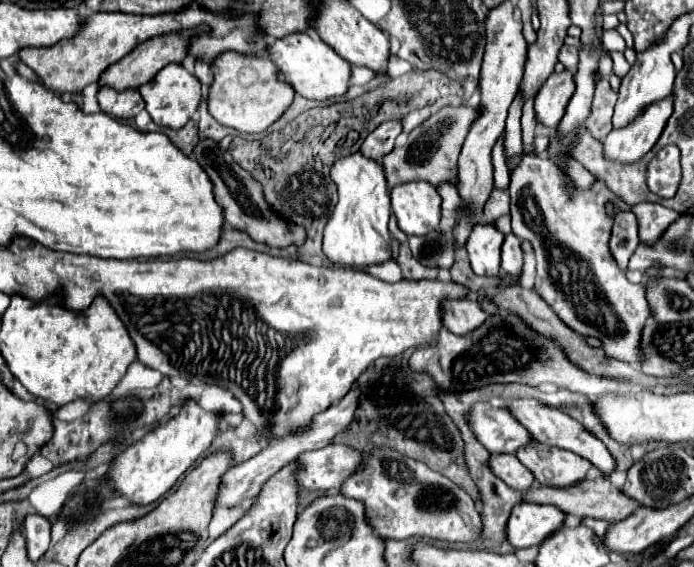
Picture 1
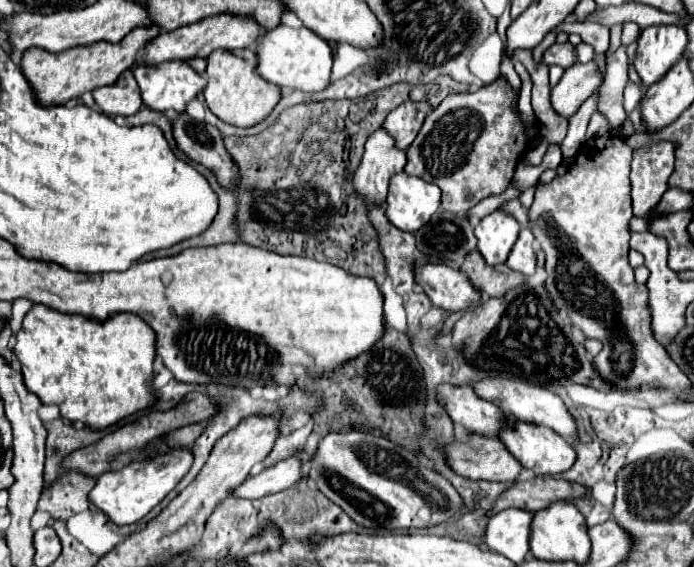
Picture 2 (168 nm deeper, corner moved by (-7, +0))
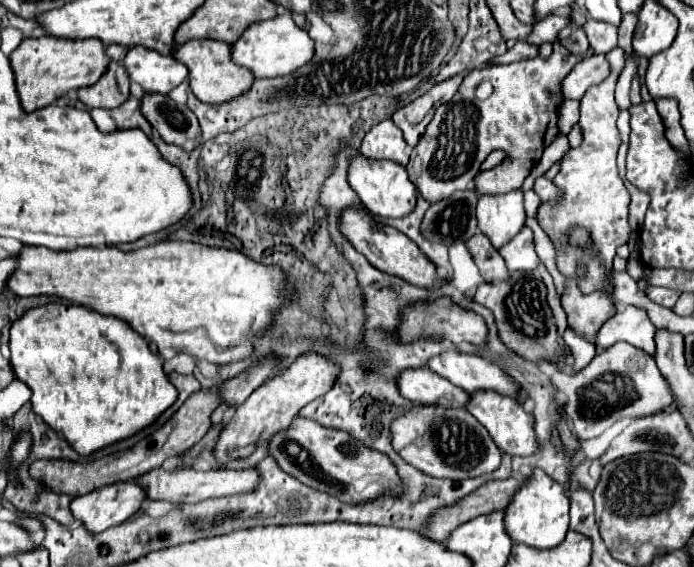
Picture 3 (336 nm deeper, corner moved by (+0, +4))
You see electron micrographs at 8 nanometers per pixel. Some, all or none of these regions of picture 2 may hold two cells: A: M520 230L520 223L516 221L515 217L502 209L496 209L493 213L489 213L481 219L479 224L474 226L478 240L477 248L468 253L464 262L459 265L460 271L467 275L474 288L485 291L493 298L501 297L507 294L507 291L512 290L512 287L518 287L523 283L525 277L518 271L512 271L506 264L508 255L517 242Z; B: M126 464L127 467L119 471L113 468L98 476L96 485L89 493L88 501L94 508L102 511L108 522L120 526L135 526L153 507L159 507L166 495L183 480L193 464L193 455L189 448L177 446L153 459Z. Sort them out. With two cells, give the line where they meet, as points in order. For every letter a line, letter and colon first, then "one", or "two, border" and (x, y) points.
A: two, border (475, 248), (488, 265), (505, 264)
B: one

